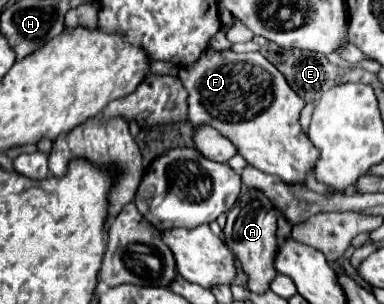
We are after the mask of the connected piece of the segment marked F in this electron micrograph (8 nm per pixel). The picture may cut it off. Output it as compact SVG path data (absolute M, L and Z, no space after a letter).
M208 49L192 67L180 67L178 75L188 91L190 125L208 123L216 127L234 143L248 165L278 175L288 185L304 185L306 173L314 169L320 157L298 123L306 103L264 55Z

